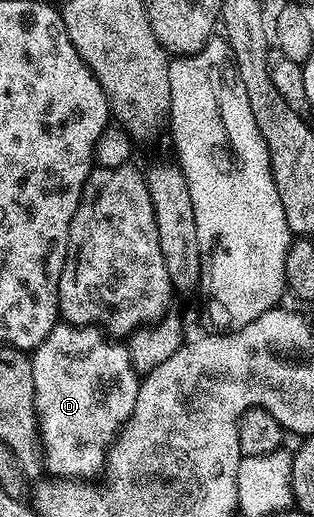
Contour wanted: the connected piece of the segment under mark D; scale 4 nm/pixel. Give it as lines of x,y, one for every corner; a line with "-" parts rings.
58,323
46,335
46,339
31,354
32,370
36,376
36,418
40,424
40,442
44,444
44,457
46,469
49,474
55,475
60,479
92,479
99,469
105,468
108,459
108,450
116,442
120,430
130,419
134,407
138,403
138,391
140,390
141,374
136,373
134,364
131,363
130,351
123,340
113,339
103,328
94,325
70,325

